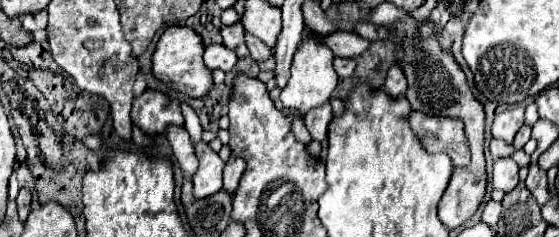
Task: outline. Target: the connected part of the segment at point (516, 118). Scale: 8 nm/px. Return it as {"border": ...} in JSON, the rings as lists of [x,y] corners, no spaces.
{"border":[[[516,106],[512,110],[496,114],[496,118],[492,122],[492,136],[504,140],[506,144],[512,144],[516,132],[522,128],[522,124],[524,124],[524,108]]]}

